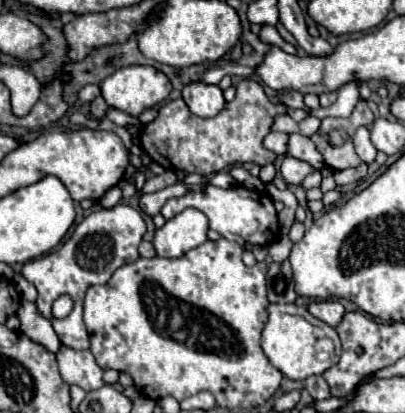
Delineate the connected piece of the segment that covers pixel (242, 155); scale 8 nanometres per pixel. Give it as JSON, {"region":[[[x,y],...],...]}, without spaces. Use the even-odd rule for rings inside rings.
{"region":[[[245,78],[237,84],[233,102],[227,102],[225,108],[213,118],[199,118],[191,114],[181,98],[167,102],[165,106],[161,106],[159,116],[141,130],[139,142],[145,154],[165,170],[195,172],[209,178],[235,164],[253,162],[265,166],[269,162],[275,162],[277,154],[263,146],[263,138],[271,132],[275,118],[287,112],[289,108],[285,104],[273,104],[267,98],[263,86],[257,80]]]}

